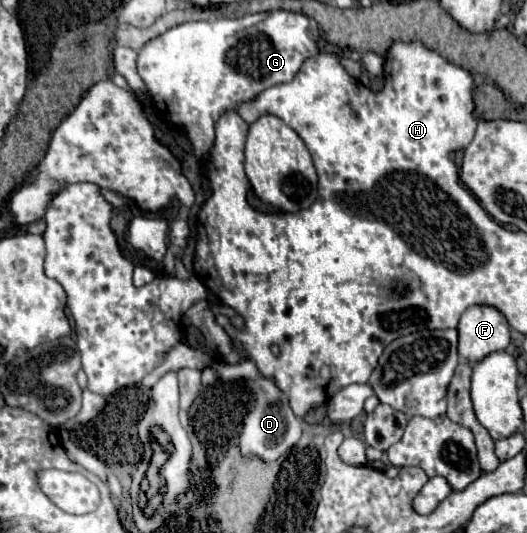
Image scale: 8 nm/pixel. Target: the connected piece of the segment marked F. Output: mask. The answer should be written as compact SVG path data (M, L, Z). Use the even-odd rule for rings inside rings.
M473 305L459 319L459 353L477 363L493 351L507 349L511 343L511 327L497 311L489 305Z

